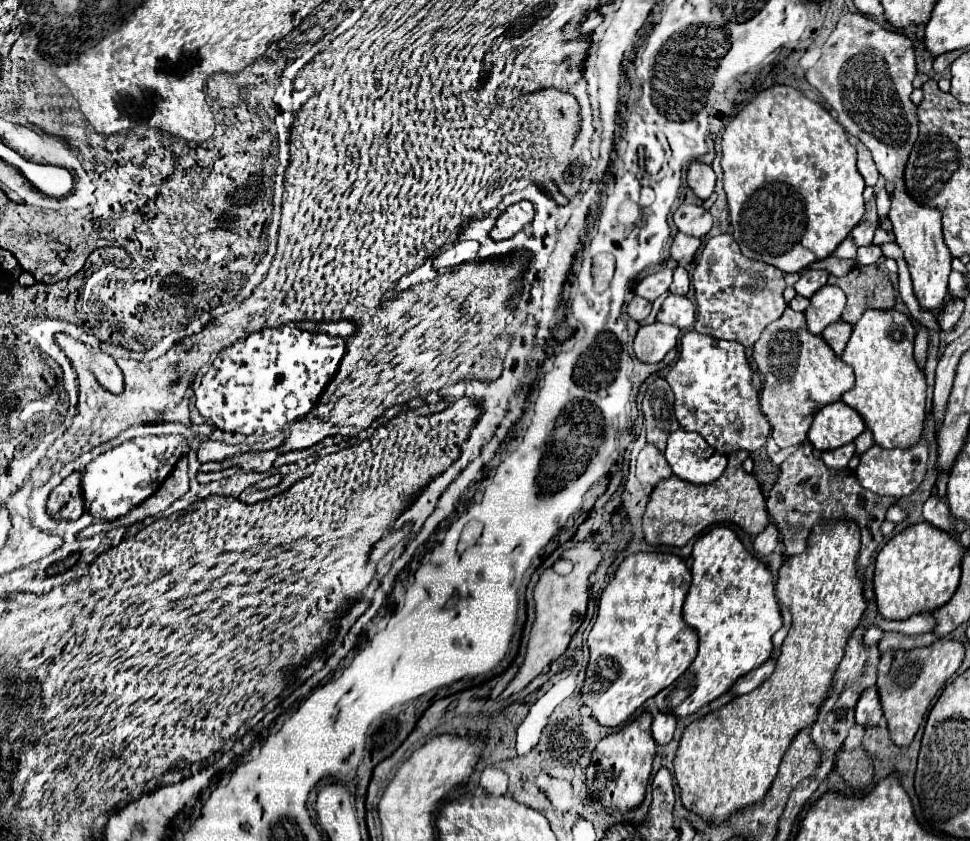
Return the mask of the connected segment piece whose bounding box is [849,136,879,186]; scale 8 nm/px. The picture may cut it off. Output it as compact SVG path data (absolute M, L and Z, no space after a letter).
M849 136L849 142L857 148L857 154L859 154L859 158L857 158L857 168L859 168L861 176L865 178L867 186L875 186L877 180L879 180L879 172L877 172L877 168L875 168L875 164L873 164L871 152L865 150L865 146L863 146L855 136Z

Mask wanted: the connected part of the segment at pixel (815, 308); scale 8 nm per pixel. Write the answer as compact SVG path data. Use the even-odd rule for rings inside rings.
M827 284L825 288L817 290L817 294L811 296L811 304L805 310L807 328L813 334L821 334L829 324L833 324L841 318L843 308L845 308L843 290Z

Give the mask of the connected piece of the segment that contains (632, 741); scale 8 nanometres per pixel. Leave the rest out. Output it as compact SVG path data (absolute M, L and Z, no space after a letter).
M643 712L625 728L605 736L595 752L593 762L587 768L587 788L591 790L593 798L597 798L605 808L615 810L631 810L643 802L645 788L651 776L651 764L655 758L655 740L651 736L651 722L653 716Z

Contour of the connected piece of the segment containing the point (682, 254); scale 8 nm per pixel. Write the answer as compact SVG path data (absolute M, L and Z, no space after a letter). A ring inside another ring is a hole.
M677 232L677 236L673 238L673 244L671 244L671 258L675 262L693 260L695 254L697 254L697 250L699 250L699 246L701 246L699 238L693 238L693 236Z

